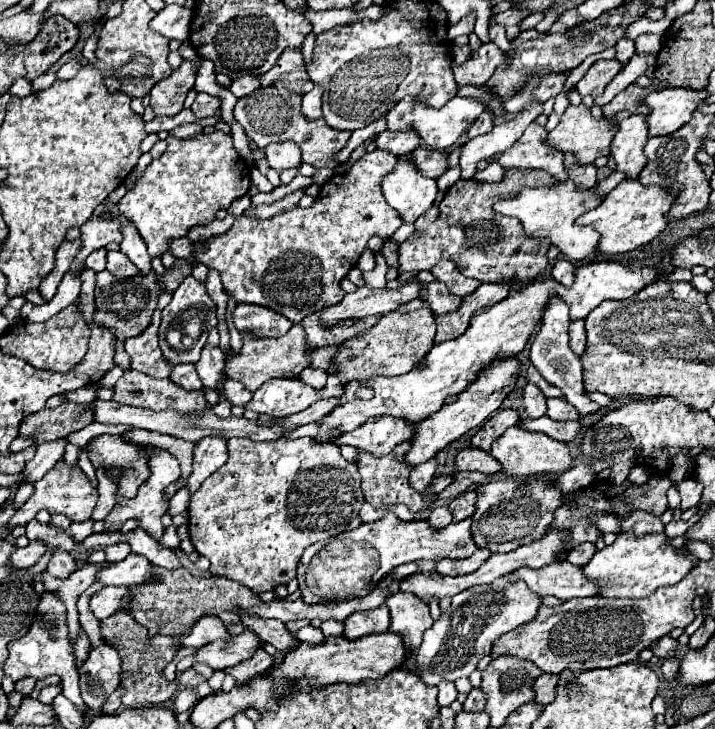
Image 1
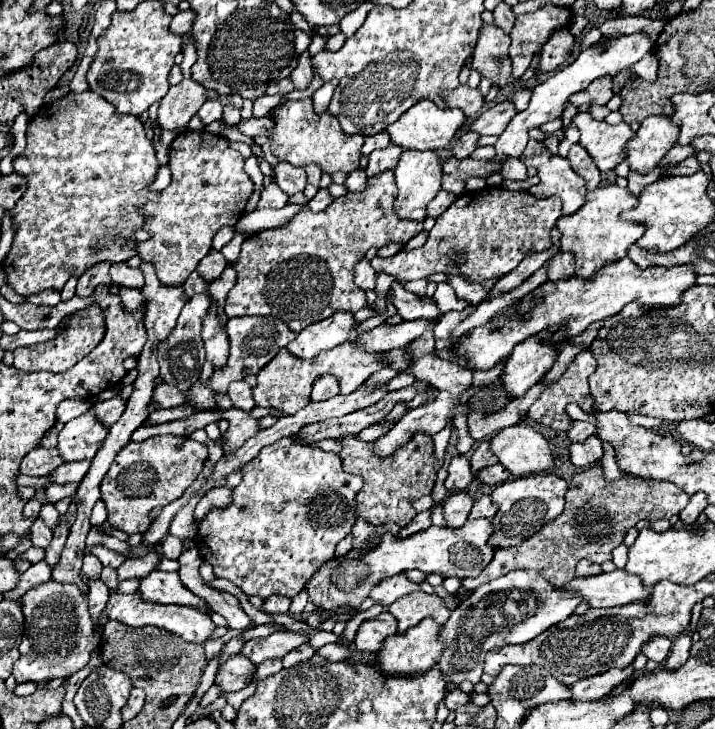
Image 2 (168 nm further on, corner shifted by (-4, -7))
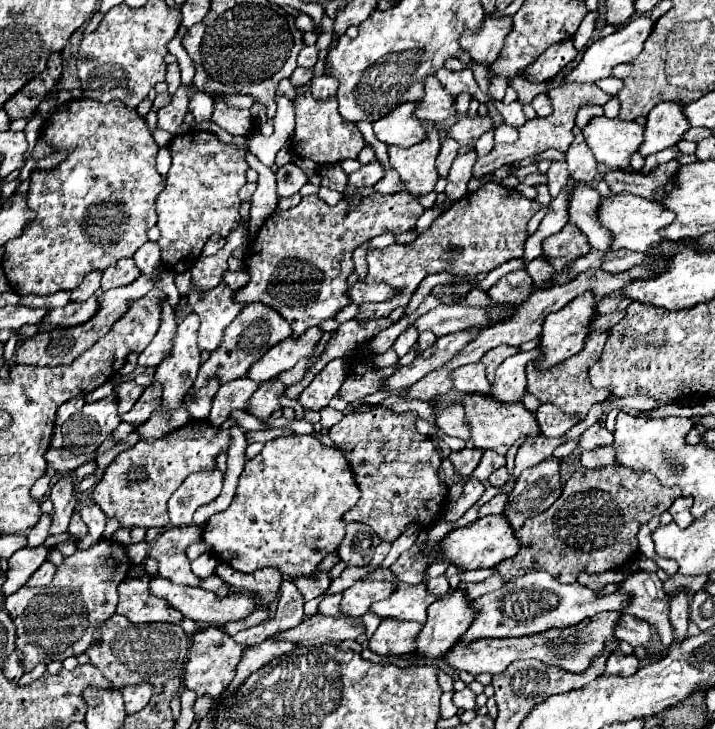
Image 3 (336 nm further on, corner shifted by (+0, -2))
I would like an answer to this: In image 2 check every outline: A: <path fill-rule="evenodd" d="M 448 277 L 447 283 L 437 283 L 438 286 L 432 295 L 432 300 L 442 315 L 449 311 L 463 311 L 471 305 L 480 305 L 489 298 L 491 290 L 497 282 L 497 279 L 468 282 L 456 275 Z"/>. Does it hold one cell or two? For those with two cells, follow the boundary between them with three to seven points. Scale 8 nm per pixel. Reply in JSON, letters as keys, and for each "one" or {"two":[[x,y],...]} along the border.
{"A":{"two":[[447,283],[453,288],[457,296],[471,304]]}}

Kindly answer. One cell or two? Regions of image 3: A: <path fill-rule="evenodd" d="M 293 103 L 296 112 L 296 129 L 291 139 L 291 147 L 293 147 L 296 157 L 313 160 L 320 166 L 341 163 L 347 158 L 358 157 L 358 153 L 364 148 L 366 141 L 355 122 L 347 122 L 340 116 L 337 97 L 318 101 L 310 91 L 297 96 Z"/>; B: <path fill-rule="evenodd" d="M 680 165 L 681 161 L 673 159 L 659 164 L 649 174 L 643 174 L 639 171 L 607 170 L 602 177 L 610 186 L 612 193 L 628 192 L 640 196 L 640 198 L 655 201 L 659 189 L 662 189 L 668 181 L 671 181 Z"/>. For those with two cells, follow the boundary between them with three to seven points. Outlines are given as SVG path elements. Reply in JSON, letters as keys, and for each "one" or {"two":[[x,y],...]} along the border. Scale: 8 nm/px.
{"A":"one","B":"one"}

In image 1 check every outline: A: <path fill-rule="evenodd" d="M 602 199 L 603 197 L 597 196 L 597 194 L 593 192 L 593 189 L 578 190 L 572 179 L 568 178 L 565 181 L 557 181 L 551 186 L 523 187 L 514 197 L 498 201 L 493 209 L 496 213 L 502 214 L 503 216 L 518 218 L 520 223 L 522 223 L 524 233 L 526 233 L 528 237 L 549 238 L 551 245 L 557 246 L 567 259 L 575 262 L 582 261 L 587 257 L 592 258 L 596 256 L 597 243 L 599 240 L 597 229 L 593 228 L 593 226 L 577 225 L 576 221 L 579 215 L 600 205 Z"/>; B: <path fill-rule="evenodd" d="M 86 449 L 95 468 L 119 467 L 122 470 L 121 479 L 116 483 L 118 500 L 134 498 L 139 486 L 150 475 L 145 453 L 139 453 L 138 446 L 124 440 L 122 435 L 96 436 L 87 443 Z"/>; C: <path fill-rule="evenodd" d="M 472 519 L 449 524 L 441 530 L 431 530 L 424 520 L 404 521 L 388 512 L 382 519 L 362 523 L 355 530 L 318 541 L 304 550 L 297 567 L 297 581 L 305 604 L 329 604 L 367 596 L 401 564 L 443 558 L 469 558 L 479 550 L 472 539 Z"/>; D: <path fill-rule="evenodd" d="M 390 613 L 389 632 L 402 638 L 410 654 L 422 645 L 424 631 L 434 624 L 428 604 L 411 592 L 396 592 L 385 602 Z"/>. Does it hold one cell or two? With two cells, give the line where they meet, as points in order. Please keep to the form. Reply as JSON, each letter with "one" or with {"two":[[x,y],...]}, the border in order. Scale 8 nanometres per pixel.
{"A":"one","B":"one","C":"one","D":"one"}

